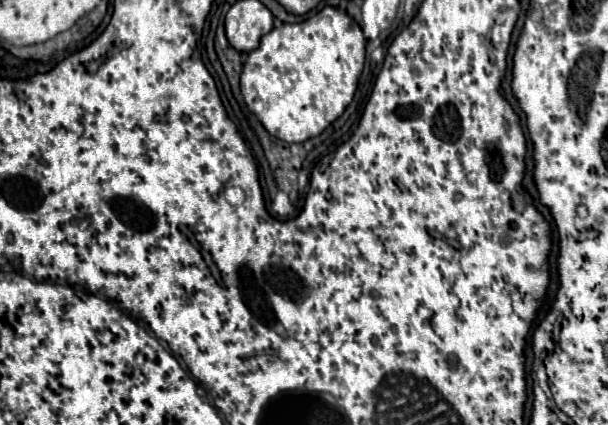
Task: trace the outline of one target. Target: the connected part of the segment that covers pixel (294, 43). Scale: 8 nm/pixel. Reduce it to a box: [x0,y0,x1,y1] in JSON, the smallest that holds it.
[240,5,366,143]

